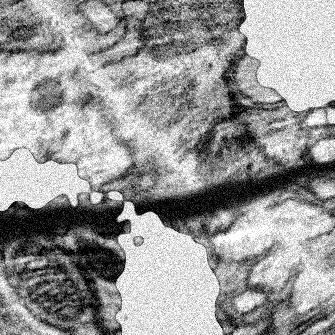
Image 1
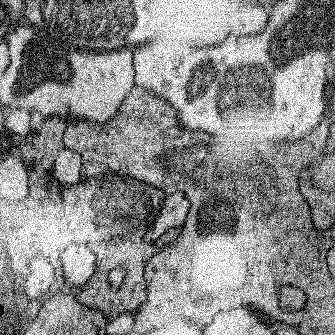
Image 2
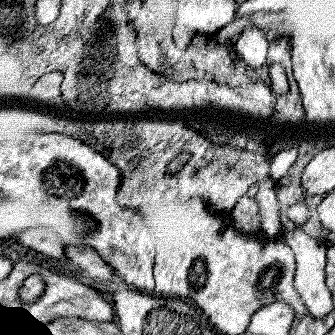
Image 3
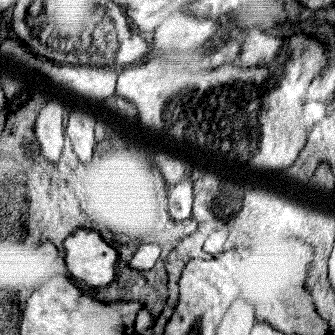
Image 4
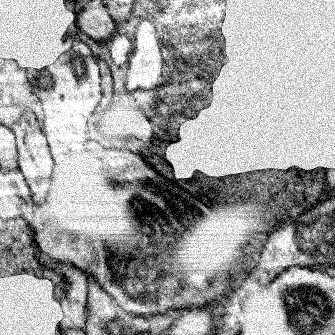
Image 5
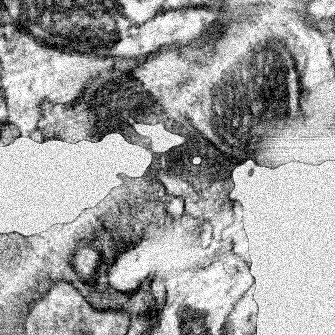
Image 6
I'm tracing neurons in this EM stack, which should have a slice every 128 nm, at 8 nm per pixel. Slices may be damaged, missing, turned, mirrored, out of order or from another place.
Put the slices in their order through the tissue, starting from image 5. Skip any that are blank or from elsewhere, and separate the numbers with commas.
5, 6, 4, 2, 3, 1

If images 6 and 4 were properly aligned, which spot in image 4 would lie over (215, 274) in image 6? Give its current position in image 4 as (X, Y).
(220, 261)

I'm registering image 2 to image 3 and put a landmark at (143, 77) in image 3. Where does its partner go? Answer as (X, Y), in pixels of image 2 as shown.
(247, 259)

